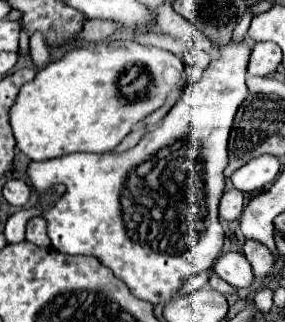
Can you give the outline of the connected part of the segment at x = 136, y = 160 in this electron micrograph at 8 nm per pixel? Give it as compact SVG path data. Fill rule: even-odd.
M244 39L244 41L228 41L226 45L220 47L220 55L218 59L214 59L206 71L202 73L202 77L198 81L190 81L184 91L180 93L180 99L172 105L172 109L166 113L166 117L156 125L152 127L136 147L124 151L124 153L102 153L102 155L94 155L94 153L70 153L70 155L64 155L64 157L56 157L56 159L50 159L50 161L32 161L30 167L28 167L28 177L32 181L32 185L36 187L36 191L40 193L40 197L46 195L46 191L56 185L56 183L64 183L66 185L66 193L64 197L56 199L54 205L50 205L44 213L46 221L48 221L48 233L50 233L50 239L52 239L52 247L56 251L62 251L66 255L92 255L96 257L102 265L106 265L118 279L122 279L126 283L126 287L130 289L130 293L138 299L144 299L144 301L150 301L152 305L156 303L166 303L170 301L176 291L194 275L202 273L202 271L208 271L214 267L216 259L220 257L222 253L222 245L224 245L224 229L218 221L218 203L220 203L220 197L224 193L224 169L228 165L228 135L230 135L230 129L232 129L232 121L234 121L234 115L240 107L240 103L246 99L248 95L248 87L246 87L246 65L248 65L248 59L250 59L250 51L252 51L252 45L254 41L252 39ZM198 145L200 145L200 159L202 159L202 177L204 181L198 181Z

